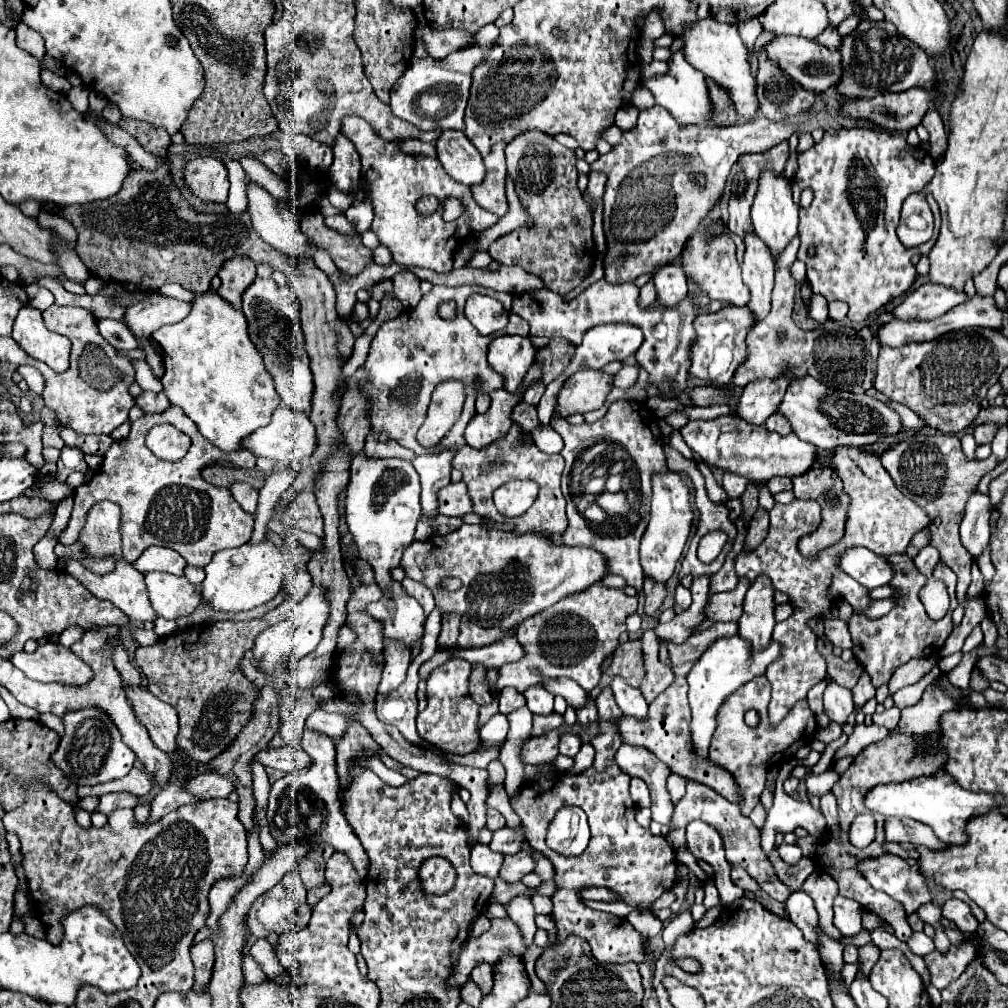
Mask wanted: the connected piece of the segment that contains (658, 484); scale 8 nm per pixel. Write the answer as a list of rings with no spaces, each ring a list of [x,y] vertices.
[[[676,472],[668,474],[654,474],[652,476],[652,508],[650,508],[650,522],[642,536],[640,544],[640,564],[644,570],[644,576],[654,582],[666,582],[676,568],[676,562],[682,556],[684,544],[690,534],[692,524],[692,506],[690,506],[690,494],[686,484],[680,480]]]

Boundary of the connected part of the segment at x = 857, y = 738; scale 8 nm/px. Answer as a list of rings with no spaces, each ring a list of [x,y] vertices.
[[[876,724],[856,726],[854,732],[848,736],[848,742],[834,754],[832,764],[836,764],[844,756],[852,756],[852,758],[858,756],[858,752],[862,752],[862,748],[866,748],[868,744],[878,742],[878,740],[882,740],[886,736],[888,736],[888,728],[884,728],[884,726],[876,726]]]

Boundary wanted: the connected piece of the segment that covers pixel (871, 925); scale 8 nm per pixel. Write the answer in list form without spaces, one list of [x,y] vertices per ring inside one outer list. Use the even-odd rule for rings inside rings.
[[[864,910],[864,914],[862,916],[862,926],[865,930],[873,930],[874,928],[882,927],[882,919],[873,912],[868,910]]]

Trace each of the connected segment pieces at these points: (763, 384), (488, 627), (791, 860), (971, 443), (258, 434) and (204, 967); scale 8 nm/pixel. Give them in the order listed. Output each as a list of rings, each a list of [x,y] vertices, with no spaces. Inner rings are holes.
[[[780,376],[778,380],[756,380],[750,382],[736,404],[736,412],[740,418],[744,418],[750,424],[762,426],[768,416],[772,416],[790,386],[790,380],[786,376]]]
[[[462,524],[446,536],[432,534],[424,542],[414,540],[406,548],[400,568],[408,578],[432,590],[442,614],[458,612],[462,616],[458,646],[480,648],[502,640],[524,618],[546,610],[560,598],[600,582],[606,574],[606,558],[590,548],[554,546],[538,534],[518,536]],[[444,578],[460,578],[462,586],[450,592],[442,588]]]
[[[783,842],[779,847],[779,854],[786,863],[796,865],[802,857],[802,850],[796,845]]]
[[[964,432],[964,434],[960,434],[958,436],[960,438],[960,444],[962,444],[962,450],[964,450],[964,454],[966,454],[966,458],[968,460],[974,460],[974,450],[976,450],[976,440],[974,440],[974,436],[970,434],[970,432]]]
[[[280,404],[268,426],[258,428],[256,432],[252,432],[250,436],[246,436],[246,440],[242,440],[242,450],[250,450],[254,456],[264,456],[264,458],[272,458],[276,462],[280,462],[282,466],[300,462],[304,458],[308,458],[316,448],[316,432],[314,432],[314,424],[308,420],[306,414],[296,414],[290,408],[286,408],[284,404]]]
[[[204,940],[192,946],[192,962],[196,966],[196,976],[194,976],[194,988],[202,990],[210,982],[212,968],[214,968],[214,942]]]

